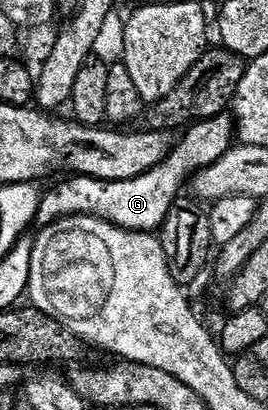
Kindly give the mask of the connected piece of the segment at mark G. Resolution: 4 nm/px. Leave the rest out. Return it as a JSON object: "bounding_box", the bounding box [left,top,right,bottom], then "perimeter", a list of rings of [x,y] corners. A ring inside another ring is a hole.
{"bounding_box":[37,111,236,233],"perimeter":[[[227,111],[209,117],[203,121],[193,122],[181,134],[182,139],[171,148],[164,160],[136,179],[123,181],[101,181],[95,177],[70,175],[59,183],[55,189],[41,194],[37,224],[50,225],[67,215],[80,217],[100,217],[111,221],[122,229],[131,229],[137,233],[154,233],[161,230],[166,217],[176,202],[183,196],[182,188],[204,167],[212,167],[236,144],[236,122],[233,112]],[[183,136],[183,137],[182,137]],[[182,193],[182,194],[181,194]]]}

